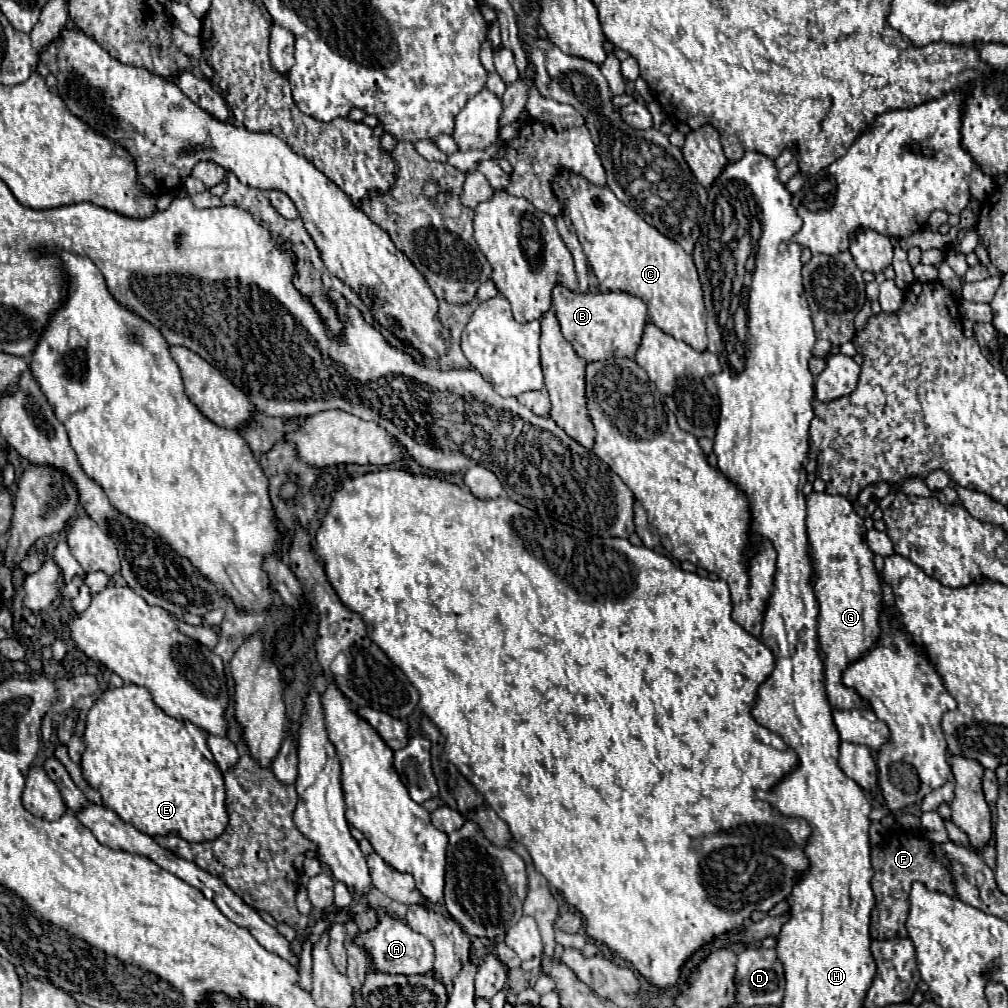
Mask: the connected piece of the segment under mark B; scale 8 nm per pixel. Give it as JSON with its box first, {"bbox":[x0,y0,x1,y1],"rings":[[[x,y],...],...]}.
{"bbox":[552,283,646,361],"rings":[[[556,283],[552,289],[552,309],[562,327],[564,339],[574,347],[578,357],[586,361],[602,361],[610,357],[634,357],[642,323],[646,323],[646,303],[626,291],[572,291]]]}

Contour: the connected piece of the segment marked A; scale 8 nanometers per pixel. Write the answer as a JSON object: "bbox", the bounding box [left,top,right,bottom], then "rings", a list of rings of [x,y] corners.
{"bbox":[358,913,434,975],"rings":[[[380,913],[378,925],[374,929],[370,929],[368,933],[358,935],[358,945],[368,951],[370,969],[376,969],[376,971],[402,973],[402,975],[416,975],[416,973],[426,975],[434,967],[432,943],[424,935],[412,931],[404,921],[400,921],[388,913]]]}

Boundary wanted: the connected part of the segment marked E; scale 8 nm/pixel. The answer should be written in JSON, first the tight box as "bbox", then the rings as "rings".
{"bbox":[82,685,228,843],"rings":[[[124,685],[120,689],[106,689],[104,695],[96,701],[96,705],[88,711],[88,717],[86,717],[86,731],[84,731],[84,743],[86,743],[86,749],[82,753],[82,775],[84,779],[100,791],[102,799],[104,799],[104,805],[108,809],[112,809],[124,823],[130,823],[132,827],[136,827],[138,831],[142,831],[144,835],[150,835],[150,837],[156,837],[156,835],[178,835],[190,843],[202,843],[202,841],[214,841],[218,839],[226,825],[228,825],[228,813],[226,813],[226,805],[224,805],[224,779],[222,779],[222,771],[218,769],[216,762],[212,760],[212,753],[207,747],[207,736],[203,734],[201,729],[196,727],[189,721],[180,719],[174,719],[170,715],[166,715],[160,707],[154,705],[152,701],[152,695],[144,689],[144,687],[138,687],[138,685]]]}

